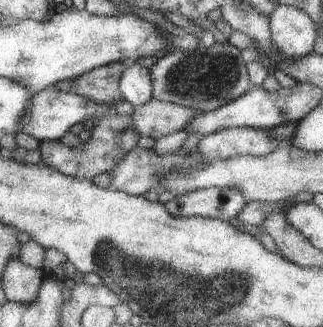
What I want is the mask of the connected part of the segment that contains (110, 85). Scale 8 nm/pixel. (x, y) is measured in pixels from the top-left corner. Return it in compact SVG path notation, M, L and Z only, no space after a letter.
M114 62L97 67L86 75L64 80L54 85L53 88L64 92L74 92L82 98L112 106L112 104L124 100L120 82L125 66L120 62Z

